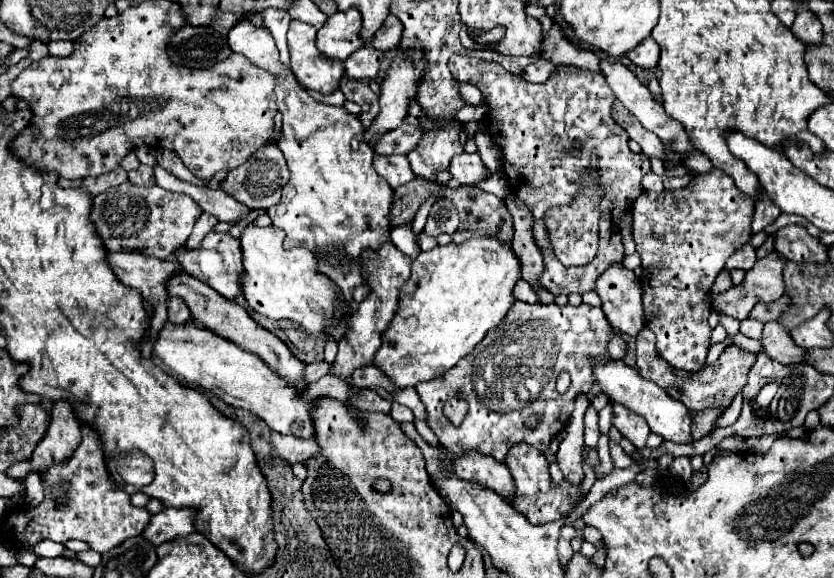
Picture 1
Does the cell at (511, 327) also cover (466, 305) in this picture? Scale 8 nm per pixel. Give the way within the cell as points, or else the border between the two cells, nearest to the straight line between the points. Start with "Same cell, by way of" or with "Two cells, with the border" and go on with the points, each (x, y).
Two cells, with the border (472, 352), (490, 330), (496, 329), (496, 326), (503, 322), (504, 316), (517, 301)

